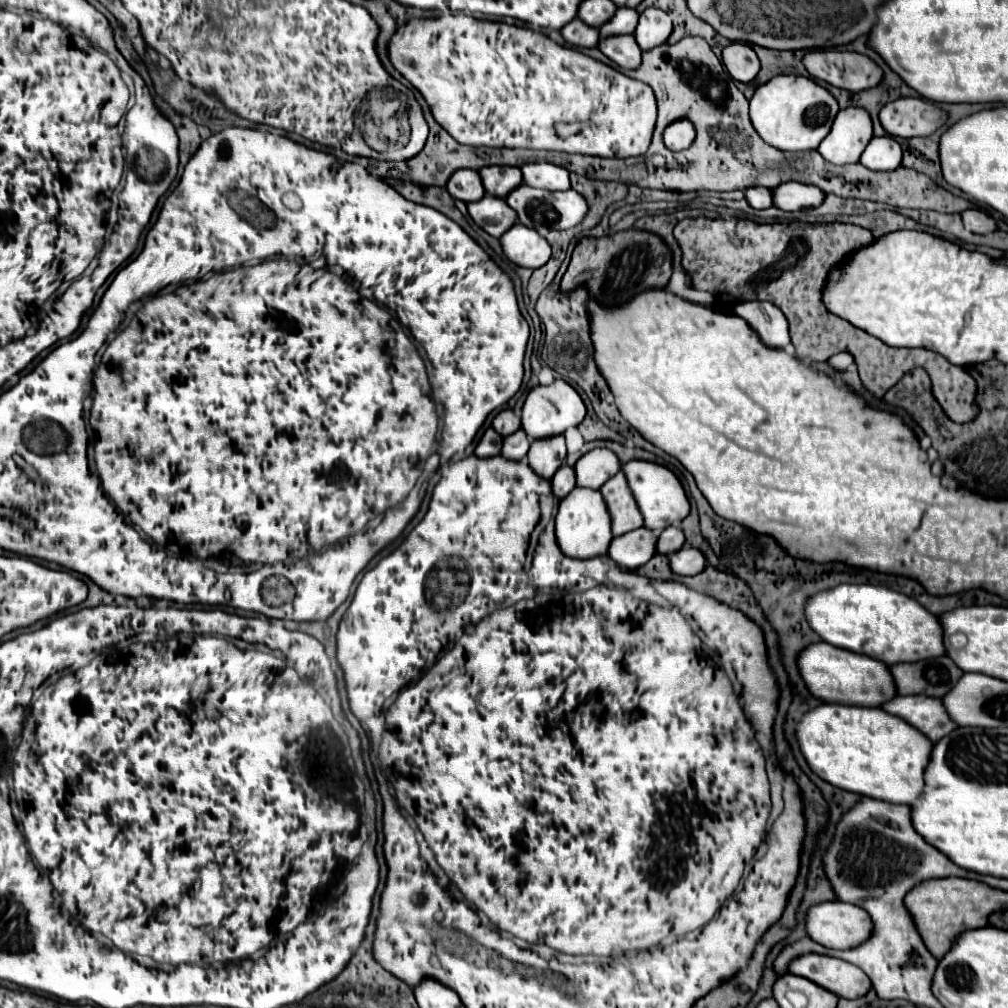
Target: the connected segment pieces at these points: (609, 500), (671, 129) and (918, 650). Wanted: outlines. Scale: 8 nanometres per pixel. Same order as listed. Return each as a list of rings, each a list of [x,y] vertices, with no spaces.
[[[618,471],[612,479],[608,479],[604,483],[600,487],[600,493],[602,493],[608,513],[612,517],[612,535],[614,537],[642,527],[642,517],[638,515],[638,507],[634,503],[634,497],[630,495],[628,483],[626,483],[622,471]]]
[[[686,119],[674,121],[664,131],[664,145],[672,151],[680,151],[680,149],[690,147],[690,143],[694,141],[694,135],[696,135],[696,131],[690,121],[686,121]]]
[[[842,583],[832,589],[818,591],[806,599],[804,615],[810,629],[822,641],[840,649],[864,653],[886,665],[944,655],[938,617],[928,613],[918,601],[882,585]]]

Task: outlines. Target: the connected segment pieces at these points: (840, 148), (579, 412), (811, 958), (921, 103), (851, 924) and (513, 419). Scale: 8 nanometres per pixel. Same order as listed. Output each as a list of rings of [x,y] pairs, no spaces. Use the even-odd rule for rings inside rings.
[[[846,107],[836,115],[836,121],[830,133],[820,143],[818,153],[834,165],[858,163],[870,139],[872,139],[870,115],[860,107]]]
[[[556,379],[552,385],[548,387],[538,385],[528,393],[524,407],[522,407],[522,429],[526,431],[530,441],[548,439],[554,435],[562,435],[568,427],[580,425],[584,415],[586,415],[586,407],[580,395],[576,393],[576,389],[562,379]]]
[[[806,953],[792,959],[788,963],[788,973],[806,977],[844,999],[858,999],[870,987],[870,979],[862,969],[842,959],[818,953]]]
[[[902,97],[880,109],[880,123],[892,137],[924,137],[932,135],[948,115],[932,101],[920,97]]]
[[[824,901],[806,913],[806,933],[830,949],[850,949],[870,937],[870,917],[852,903]]]
[[[504,409],[504,411],[500,411],[500,413],[494,417],[492,427],[494,427],[494,431],[498,431],[498,435],[502,435],[502,437],[512,435],[516,429],[520,429],[520,417],[516,417],[510,409]]]

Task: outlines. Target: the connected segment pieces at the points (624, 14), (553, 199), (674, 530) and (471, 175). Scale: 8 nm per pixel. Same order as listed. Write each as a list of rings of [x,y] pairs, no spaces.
[[[622,7],[614,13],[614,17],[610,21],[606,21],[598,31],[600,31],[600,39],[612,37],[612,35],[632,35],[634,27],[638,23],[638,13],[636,9],[628,9]]]
[[[522,183],[522,187],[516,187],[508,197],[506,203],[510,203],[510,207],[518,213],[518,221],[530,229],[538,229],[540,225],[548,227],[548,229],[556,229],[556,231],[564,231],[564,229],[572,229],[576,225],[580,225],[586,215],[588,215],[588,201],[582,199],[582,195],[574,189],[568,191],[546,191],[546,189],[536,189],[530,187],[526,183]]]
[[[666,527],[656,541],[656,553],[670,555],[678,551],[682,545],[684,545],[684,533],[678,527]]]
[[[458,169],[450,181],[448,181],[448,191],[454,199],[460,199],[464,203],[470,201],[478,201],[484,197],[484,187],[482,187],[482,179],[480,173],[474,169]]]

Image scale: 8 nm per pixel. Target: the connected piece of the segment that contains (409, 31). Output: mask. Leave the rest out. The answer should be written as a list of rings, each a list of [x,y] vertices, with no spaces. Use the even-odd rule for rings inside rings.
[[[464,13],[422,21],[412,19],[394,33],[388,53],[394,67],[424,95],[434,119],[462,145],[522,147],[598,157],[638,157],[650,147],[656,123],[656,99],[652,89],[576,49],[556,45],[538,31],[478,21]],[[570,123],[578,125],[578,133],[572,135],[576,141],[562,139],[556,131],[556,125]]]

